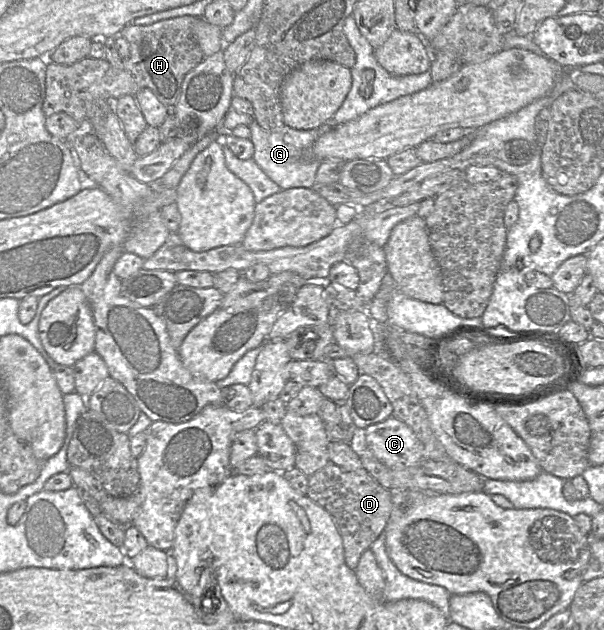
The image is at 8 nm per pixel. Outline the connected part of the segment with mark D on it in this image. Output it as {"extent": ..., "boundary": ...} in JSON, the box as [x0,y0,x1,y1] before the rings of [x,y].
{"extent":[307,461,393,570],"boundary":[[[331,461],[308,477],[307,496],[327,510],[343,540],[347,566],[355,570],[364,551],[385,530],[393,508],[393,492],[384,488],[365,468],[345,471]]]}

